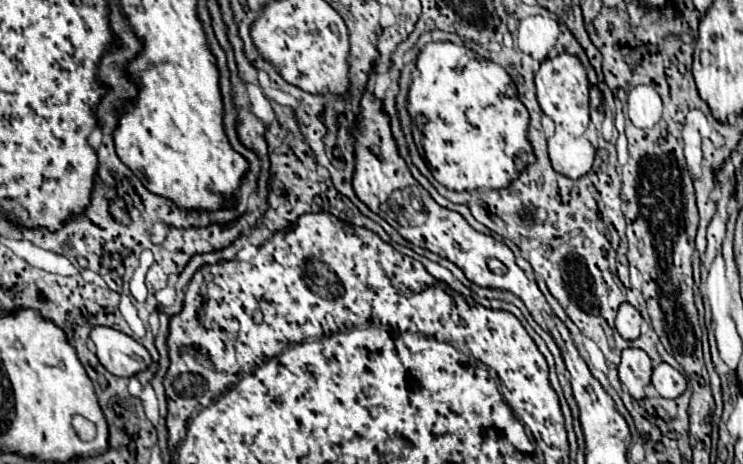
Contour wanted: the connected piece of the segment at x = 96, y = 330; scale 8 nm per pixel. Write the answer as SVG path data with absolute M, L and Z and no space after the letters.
M94 326L90 340L96 344L96 356L102 360L102 366L116 376L130 378L152 362L148 350L140 342L114 328Z

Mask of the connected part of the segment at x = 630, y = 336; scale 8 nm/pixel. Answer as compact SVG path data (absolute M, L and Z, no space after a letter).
M622 304L616 316L616 330L624 340L636 340L640 336L642 316L632 304Z

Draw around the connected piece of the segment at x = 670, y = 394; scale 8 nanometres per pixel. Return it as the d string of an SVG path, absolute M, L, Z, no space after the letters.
M662 362L654 368L652 386L658 390L662 398L678 398L686 390L686 378L670 364Z

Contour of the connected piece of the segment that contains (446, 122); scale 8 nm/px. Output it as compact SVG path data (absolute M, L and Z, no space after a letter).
M428 42L416 60L418 76L412 78L406 108L412 120L412 136L432 176L450 190L504 188L530 164L532 148L526 138L528 110L518 100L516 86L506 70L466 46L452 42Z

